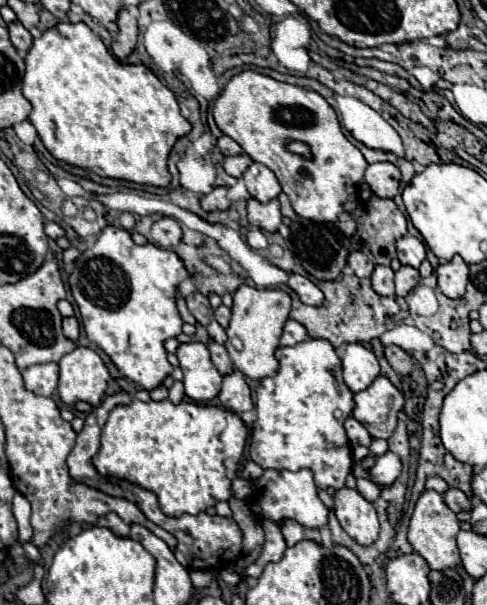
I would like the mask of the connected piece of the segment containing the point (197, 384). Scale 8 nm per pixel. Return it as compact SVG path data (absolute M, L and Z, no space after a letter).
M186 342L178 346L176 356L184 372L182 382L186 396L190 396L194 402L216 398L222 384L222 374L214 370L208 348L202 342Z

